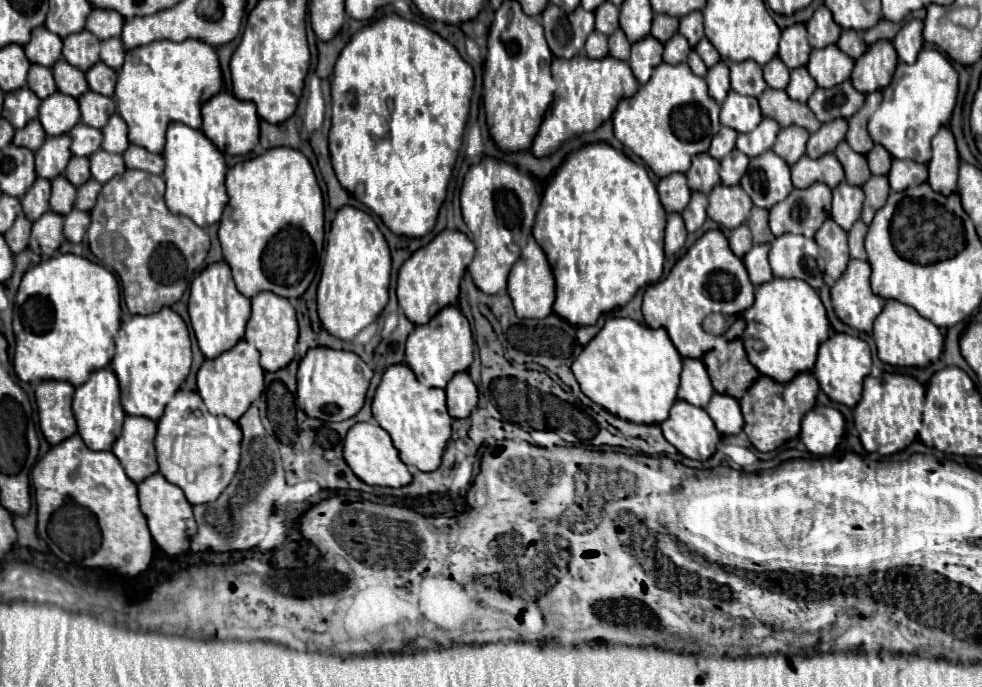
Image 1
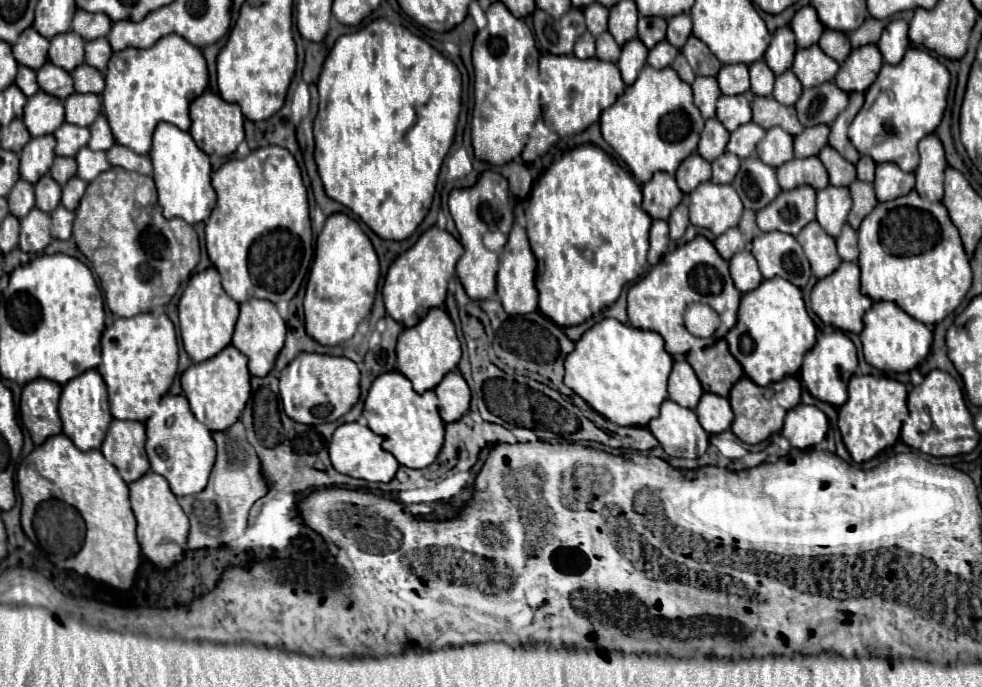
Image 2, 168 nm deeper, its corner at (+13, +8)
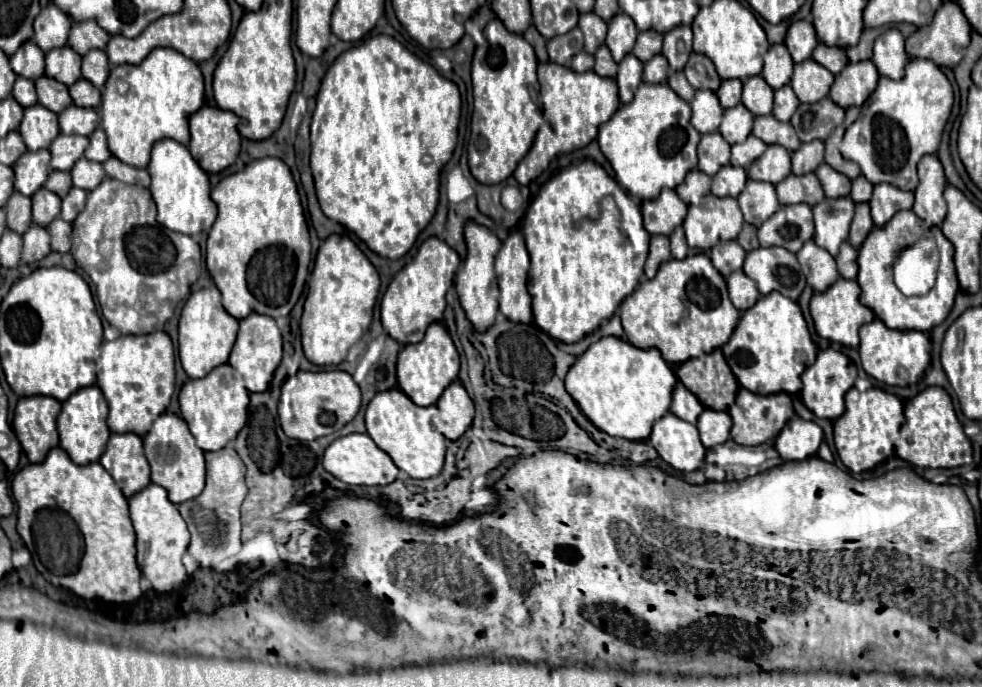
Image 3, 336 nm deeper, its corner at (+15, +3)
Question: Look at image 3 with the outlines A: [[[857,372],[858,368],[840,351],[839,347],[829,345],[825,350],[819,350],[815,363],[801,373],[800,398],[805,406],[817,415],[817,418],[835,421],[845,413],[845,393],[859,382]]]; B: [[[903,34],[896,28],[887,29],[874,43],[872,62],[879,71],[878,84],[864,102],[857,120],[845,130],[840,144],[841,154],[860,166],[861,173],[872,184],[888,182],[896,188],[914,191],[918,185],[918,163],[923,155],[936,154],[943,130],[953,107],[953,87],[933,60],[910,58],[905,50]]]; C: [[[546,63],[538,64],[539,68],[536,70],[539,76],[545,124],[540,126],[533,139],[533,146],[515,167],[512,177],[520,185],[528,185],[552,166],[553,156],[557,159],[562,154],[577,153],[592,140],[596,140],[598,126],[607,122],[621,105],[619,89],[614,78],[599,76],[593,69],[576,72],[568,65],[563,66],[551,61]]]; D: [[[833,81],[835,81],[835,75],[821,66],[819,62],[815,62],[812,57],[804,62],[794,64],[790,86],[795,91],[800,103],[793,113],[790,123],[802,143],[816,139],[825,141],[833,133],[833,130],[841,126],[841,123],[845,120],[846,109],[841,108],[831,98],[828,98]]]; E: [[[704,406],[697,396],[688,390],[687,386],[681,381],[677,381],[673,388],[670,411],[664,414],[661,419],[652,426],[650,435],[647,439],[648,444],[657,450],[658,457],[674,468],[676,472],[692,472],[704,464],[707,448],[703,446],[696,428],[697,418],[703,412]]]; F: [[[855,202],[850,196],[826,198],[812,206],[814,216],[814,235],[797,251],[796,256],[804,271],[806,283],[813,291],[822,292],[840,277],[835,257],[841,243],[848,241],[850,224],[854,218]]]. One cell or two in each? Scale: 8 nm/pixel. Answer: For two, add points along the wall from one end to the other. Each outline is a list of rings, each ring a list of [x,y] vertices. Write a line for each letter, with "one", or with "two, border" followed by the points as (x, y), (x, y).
A: one
B: two, border (910, 58), (899, 78), (893, 79), (885, 75), (880, 76)
C: one
D: two, border (827, 97), (812, 103), (800, 103)
E: two, border (669, 411), (682, 419), (695, 424)
F: two, border (811, 239), (824, 247), (834, 257)

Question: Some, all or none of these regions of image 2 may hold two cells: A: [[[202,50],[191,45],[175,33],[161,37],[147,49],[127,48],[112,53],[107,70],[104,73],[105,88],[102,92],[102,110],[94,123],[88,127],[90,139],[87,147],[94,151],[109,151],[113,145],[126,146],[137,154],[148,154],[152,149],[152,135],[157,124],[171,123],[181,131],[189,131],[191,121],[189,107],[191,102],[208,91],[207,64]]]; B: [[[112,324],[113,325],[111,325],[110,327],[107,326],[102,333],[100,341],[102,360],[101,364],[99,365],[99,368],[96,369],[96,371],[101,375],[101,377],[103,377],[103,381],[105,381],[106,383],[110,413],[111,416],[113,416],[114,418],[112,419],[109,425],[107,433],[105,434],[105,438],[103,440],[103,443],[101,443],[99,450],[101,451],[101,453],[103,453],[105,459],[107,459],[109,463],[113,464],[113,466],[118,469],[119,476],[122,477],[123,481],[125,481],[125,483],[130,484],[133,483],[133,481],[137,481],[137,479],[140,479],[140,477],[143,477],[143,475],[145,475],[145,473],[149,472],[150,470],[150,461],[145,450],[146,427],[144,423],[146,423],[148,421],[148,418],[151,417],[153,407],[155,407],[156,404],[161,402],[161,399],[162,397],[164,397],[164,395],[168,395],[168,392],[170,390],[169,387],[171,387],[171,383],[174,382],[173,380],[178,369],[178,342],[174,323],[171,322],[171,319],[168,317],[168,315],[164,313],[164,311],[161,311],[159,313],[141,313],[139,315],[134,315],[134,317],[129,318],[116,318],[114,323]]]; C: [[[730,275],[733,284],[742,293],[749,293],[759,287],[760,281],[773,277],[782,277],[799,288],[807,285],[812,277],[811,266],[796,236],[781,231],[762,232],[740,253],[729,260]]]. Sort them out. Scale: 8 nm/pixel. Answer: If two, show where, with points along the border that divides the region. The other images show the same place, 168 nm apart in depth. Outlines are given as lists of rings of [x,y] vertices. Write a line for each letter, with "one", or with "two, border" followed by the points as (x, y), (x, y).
A: two, border (103, 113), (110, 128), (116, 143)
B: two, border (114, 418), (138, 420), (143, 423)
C: two, border (748, 245), (750, 254), (756, 260), (758, 269), (764, 278)

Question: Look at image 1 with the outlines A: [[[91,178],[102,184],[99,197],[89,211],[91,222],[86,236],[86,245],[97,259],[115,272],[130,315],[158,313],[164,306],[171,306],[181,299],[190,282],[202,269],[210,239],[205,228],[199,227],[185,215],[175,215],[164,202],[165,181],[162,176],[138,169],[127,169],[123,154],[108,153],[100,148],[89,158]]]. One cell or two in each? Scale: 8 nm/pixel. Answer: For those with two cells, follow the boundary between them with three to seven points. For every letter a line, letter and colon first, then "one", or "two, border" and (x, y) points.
A: two, border (126, 168), (122, 174), (115, 175), (102, 184)

